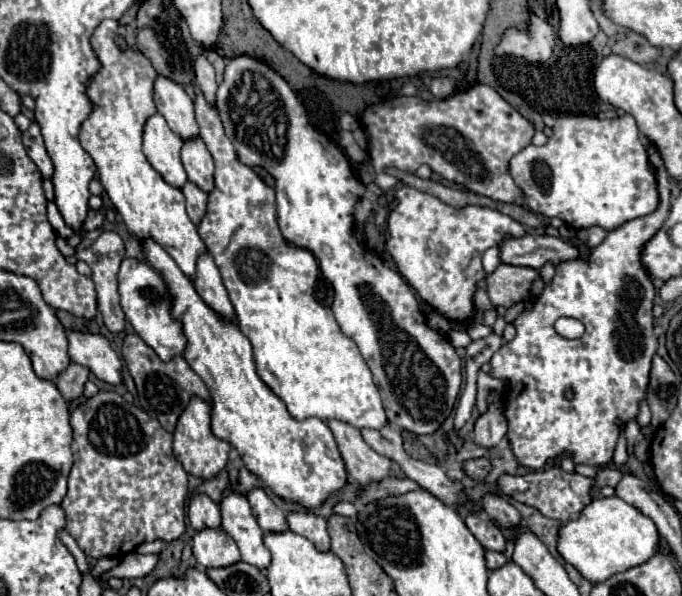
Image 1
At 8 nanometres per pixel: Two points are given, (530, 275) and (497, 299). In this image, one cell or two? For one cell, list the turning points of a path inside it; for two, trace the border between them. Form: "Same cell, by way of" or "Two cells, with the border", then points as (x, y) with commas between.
Same cell, by way of (502, 286)

